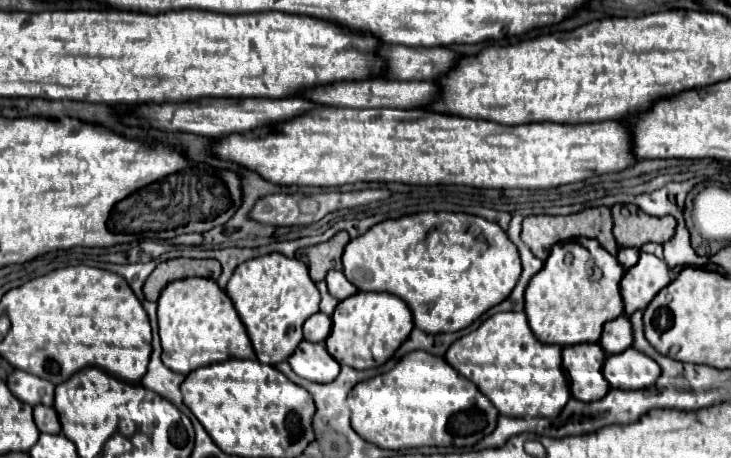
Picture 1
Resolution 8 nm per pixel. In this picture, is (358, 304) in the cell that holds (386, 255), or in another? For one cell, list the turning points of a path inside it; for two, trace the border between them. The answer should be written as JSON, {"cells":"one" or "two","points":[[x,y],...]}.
{"cells":"two","points":[[359,291],[387,292],[398,296],[408,305],[415,324]]}

